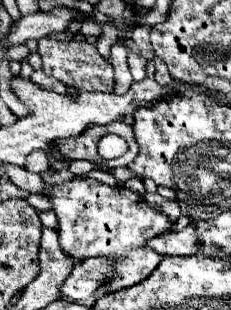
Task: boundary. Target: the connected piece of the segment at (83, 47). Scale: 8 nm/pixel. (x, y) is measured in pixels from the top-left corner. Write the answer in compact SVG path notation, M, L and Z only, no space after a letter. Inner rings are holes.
M39 38L37 40L37 52L43 60L43 72L57 78L59 82L67 86L75 86L77 90L87 90L87 92L111 92L115 86L115 76L113 76L113 66L97 54L93 44L87 42L67 42L59 44L61 40L53 38Z

